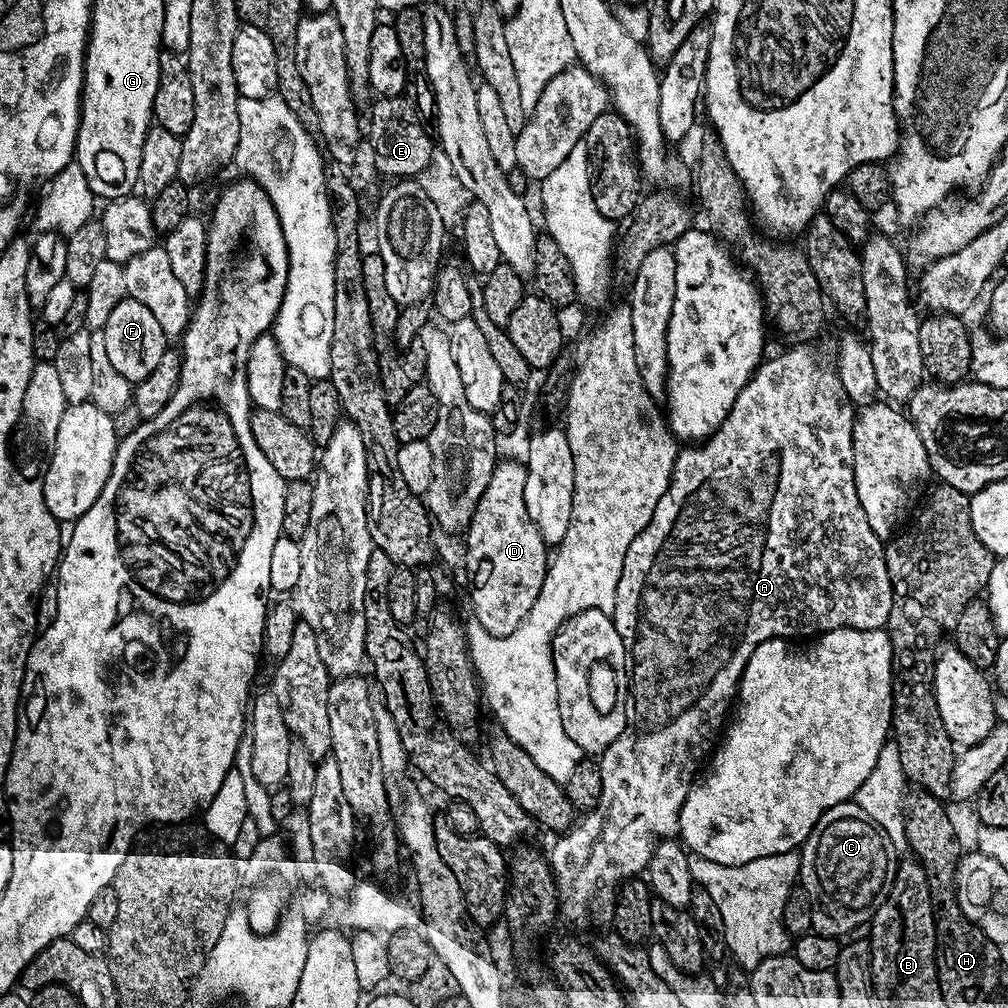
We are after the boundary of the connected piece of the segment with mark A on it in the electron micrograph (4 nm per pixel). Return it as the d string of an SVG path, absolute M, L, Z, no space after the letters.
M811 347L789 348L792 348L789 352L784 352L781 356L769 355L761 363L746 382L746 386L742 386L738 398L734 398L730 414L726 414L724 421L711 436L703 442L681 447L677 451L672 481L666 494L662 494L660 501L654 504L654 514L650 522L642 530L642 534L638 534L638 538L630 542L630 550L626 550L626 562L618 578L616 601L610 609L610 615L618 634L622 634L622 642L630 661L630 723L614 743L599 753L602 794L598 802L591 810L585 811L567 832L555 837L556 845L550 851L552 876L556 880L558 912L572 924L586 923L591 912L596 912L598 919L607 921L616 909L616 894L620 885L625 880L639 877L647 869L652 852L661 838L672 838L679 833L680 811L697 779L696 767L705 763L722 732L722 724L720 728L716 720L729 715L750 654L754 654L754 650L758 650L762 642L781 638L812 638L819 633L839 628L874 630L884 628L888 623L892 605L892 583L884 561L886 548L878 534L870 530L870 522L866 522L866 514L862 514L862 502L858 502L858 490L854 486L852 431L857 409L848 399L835 367L828 365L827 368L824 364L816 364L815 354L808 349Z

